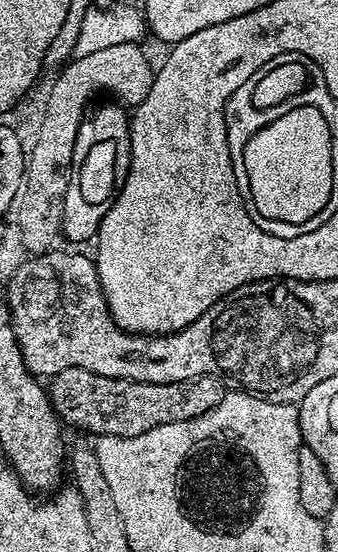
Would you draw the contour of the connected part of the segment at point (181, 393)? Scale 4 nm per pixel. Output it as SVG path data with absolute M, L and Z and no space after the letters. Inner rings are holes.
M69 367L49 380L48 394L54 411L67 428L79 427L90 437L136 437L140 433L148 433L148 429L188 421L216 409L228 394L228 387L221 381L218 375L201 375L171 383L145 383L104 377L88 369Z

